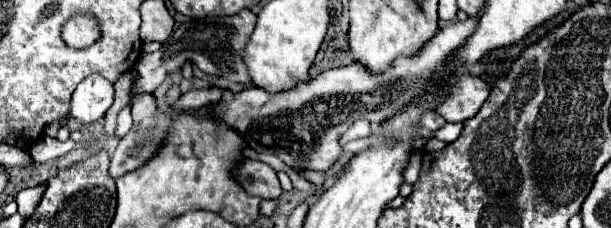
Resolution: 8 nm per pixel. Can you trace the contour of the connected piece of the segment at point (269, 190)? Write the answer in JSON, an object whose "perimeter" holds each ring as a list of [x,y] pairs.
{"perimeter":[[[247,159],[237,167],[237,181],[245,187],[249,195],[257,195],[261,199],[277,199],[283,189],[273,167],[261,161]]]}

